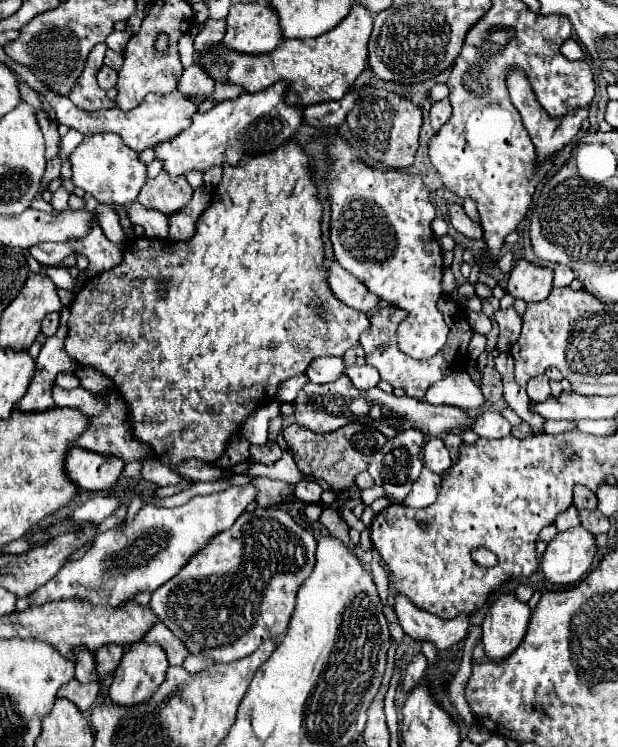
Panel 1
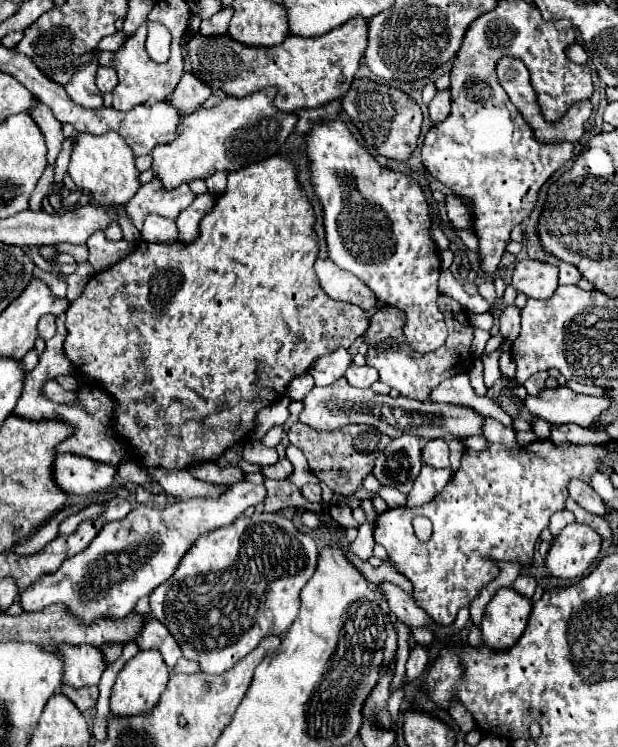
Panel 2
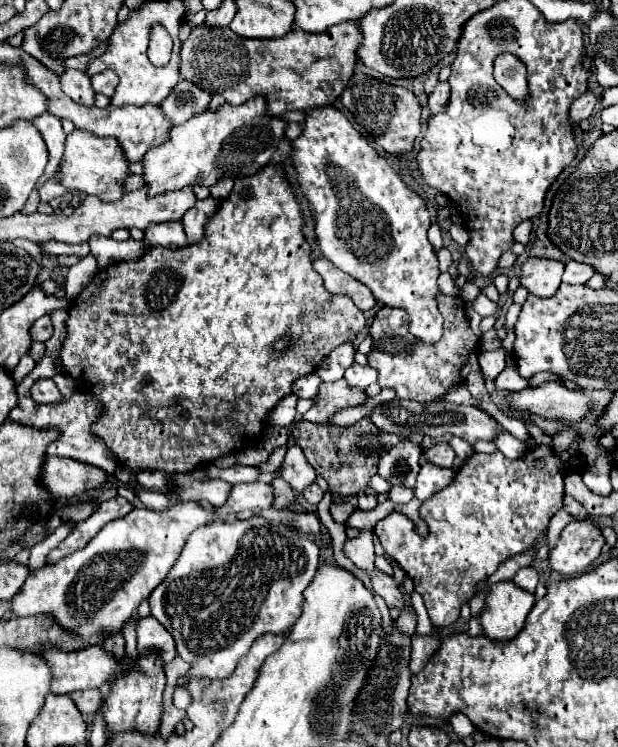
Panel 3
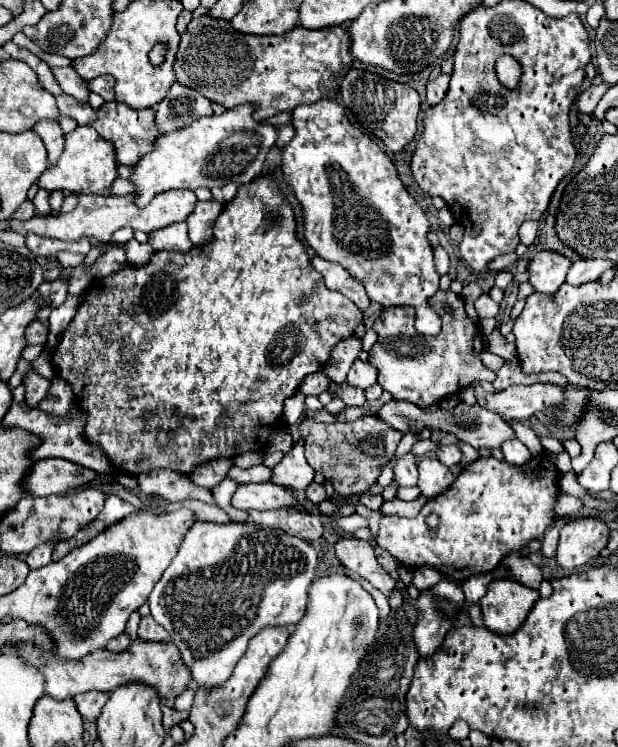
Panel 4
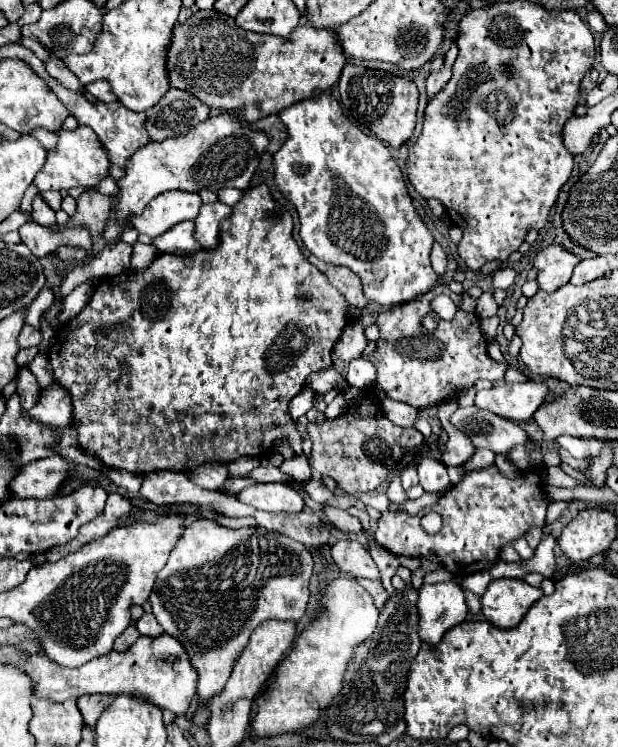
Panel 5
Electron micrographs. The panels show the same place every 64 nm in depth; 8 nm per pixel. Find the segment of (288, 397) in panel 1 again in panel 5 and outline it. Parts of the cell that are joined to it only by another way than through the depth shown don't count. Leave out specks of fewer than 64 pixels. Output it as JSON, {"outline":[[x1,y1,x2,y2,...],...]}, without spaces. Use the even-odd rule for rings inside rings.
{"outline":[[332,368,328,370,320,370,320,372,314,372,310,378,308,378,308,386,312,390,316,390,316,394,326,394,330,390,338,390,340,394,344,394,344,390,348,388,346,384,346,378]]}

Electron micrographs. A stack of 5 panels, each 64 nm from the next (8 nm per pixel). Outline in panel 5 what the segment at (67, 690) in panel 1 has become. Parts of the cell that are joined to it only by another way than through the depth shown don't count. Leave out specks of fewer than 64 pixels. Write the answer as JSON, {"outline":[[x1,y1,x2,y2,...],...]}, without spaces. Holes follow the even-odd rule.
{"outline":[[80,696,78,698,78,708,88,726,94,726,98,722,98,718,102,716,108,704,110,704,108,696]]}

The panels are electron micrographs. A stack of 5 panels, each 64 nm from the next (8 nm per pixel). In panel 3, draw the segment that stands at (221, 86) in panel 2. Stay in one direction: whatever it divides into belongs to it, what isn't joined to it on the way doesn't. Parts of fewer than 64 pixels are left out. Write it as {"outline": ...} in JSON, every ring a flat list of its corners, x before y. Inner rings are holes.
{"outline":[[344,22,328,28,320,34,310,34,300,28,294,28,282,38,276,40,248,40,244,36,236,36,228,26,194,26,188,40,182,42,180,50,180,74,184,80,200,86,204,92,220,94,232,106,244,104,252,96,266,98,266,114,280,116,288,110,308,110,332,104,348,84,354,64,356,64,356,48,360,46,360,32,356,30,356,22]]}

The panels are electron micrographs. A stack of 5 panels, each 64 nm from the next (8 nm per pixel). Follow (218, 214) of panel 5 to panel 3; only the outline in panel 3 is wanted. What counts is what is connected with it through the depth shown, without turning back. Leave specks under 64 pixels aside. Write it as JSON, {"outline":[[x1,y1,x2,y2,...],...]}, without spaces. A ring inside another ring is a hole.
{"outline":[[206,198,206,200,198,200,196,206,184,214,182,224,188,236,188,244,196,244,198,240,204,238,206,224,210,222,216,210,218,210,218,202,214,198]]}

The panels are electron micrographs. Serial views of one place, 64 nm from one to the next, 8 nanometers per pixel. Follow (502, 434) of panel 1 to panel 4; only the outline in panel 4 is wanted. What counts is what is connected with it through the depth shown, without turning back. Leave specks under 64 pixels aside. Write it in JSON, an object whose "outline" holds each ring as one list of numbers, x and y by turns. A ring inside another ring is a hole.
{"outline":[[508,440,508,444,504,444,502,448,502,454,508,464,516,464,516,466,522,466,528,458,532,458,530,450,520,440]]}

